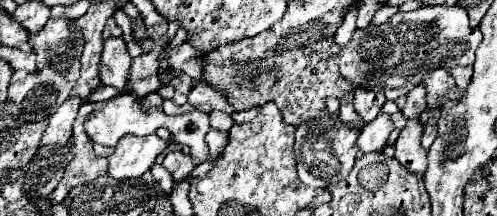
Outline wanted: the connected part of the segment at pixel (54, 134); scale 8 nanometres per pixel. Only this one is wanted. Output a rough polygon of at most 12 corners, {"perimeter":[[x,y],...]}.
{"perimeter":[[68,97],[48,119],[42,145],[64,145],[82,105]]}

